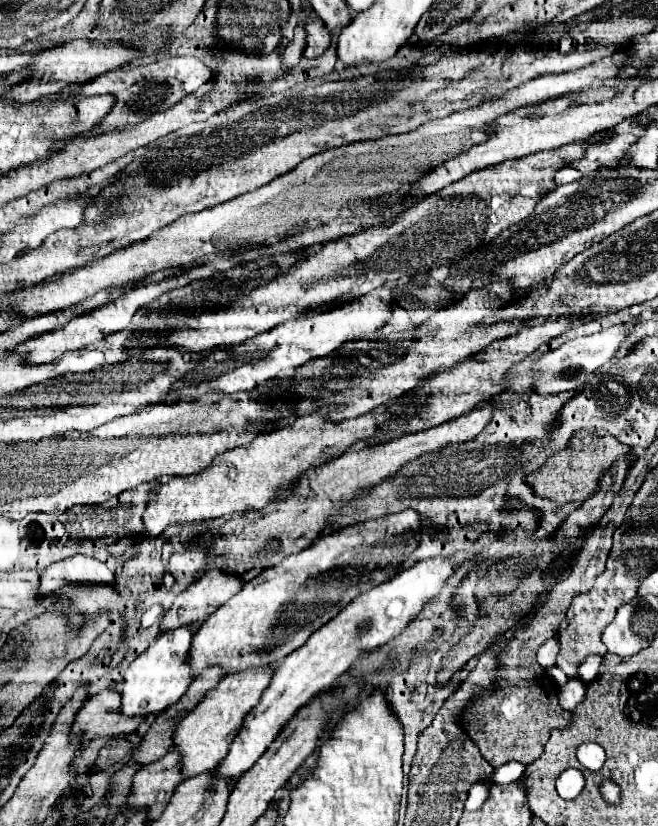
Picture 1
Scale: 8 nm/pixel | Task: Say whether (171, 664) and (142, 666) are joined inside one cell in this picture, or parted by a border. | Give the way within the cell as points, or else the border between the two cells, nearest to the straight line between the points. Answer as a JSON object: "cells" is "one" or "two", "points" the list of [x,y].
{"cells":"one","points":[[159,671]]}

